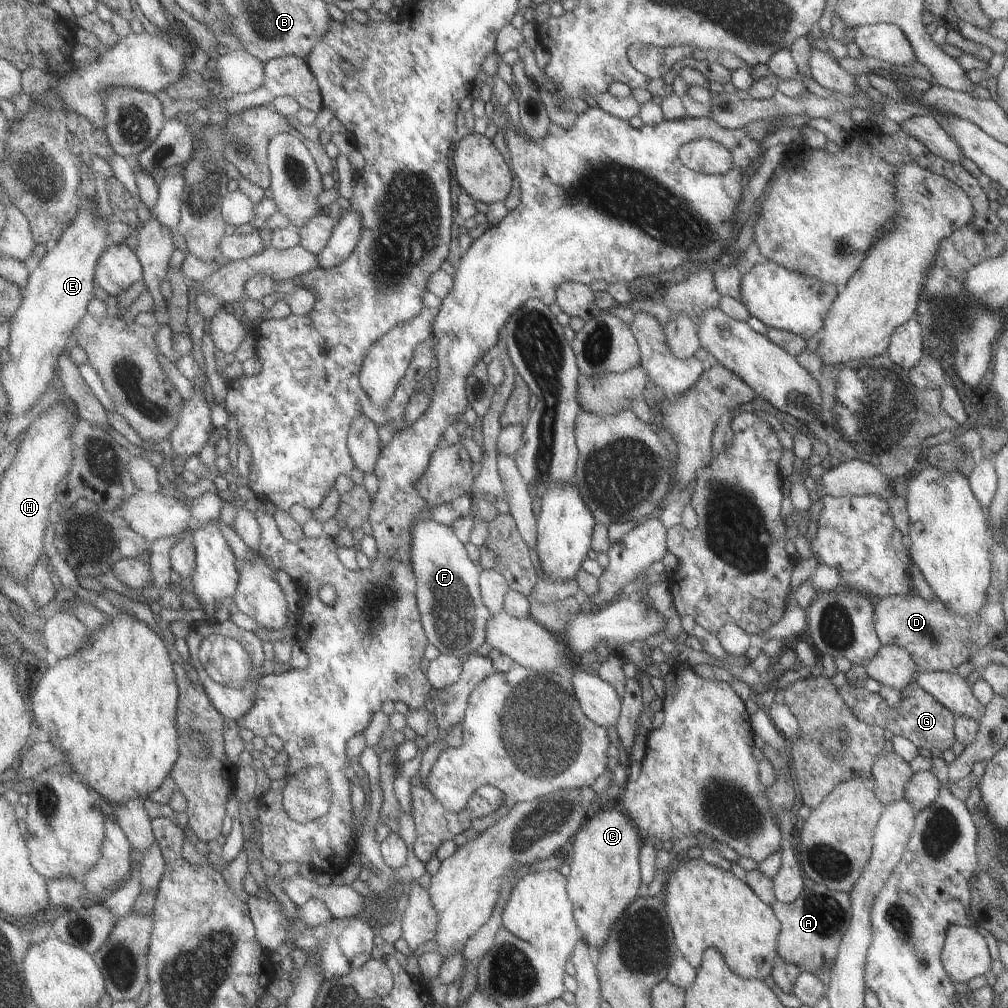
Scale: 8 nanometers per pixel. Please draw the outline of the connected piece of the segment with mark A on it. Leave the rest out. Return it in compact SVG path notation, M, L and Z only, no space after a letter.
M806 882L802 894L791 903L776 899L771 904L781 924L777 953L786 962L799 966L801 971L815 975L823 965L832 963L851 919L851 898L844 891L833 891L826 886Z

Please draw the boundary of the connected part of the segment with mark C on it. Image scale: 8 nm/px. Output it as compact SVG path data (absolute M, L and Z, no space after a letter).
M604 802L600 812L588 818L574 835L566 890L573 904L579 938L596 950L596 957L607 942L612 925L638 897L642 884L639 869L641 843L635 824L626 814L614 808L613 802Z

